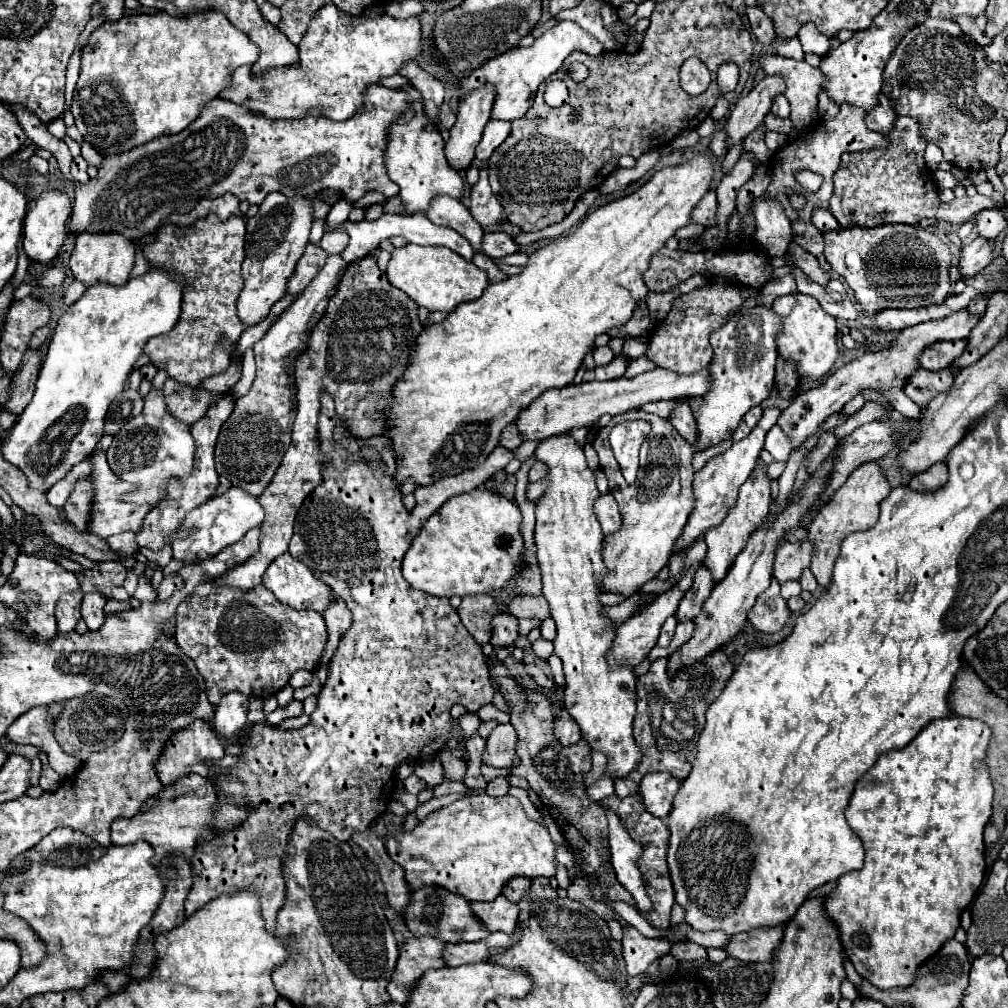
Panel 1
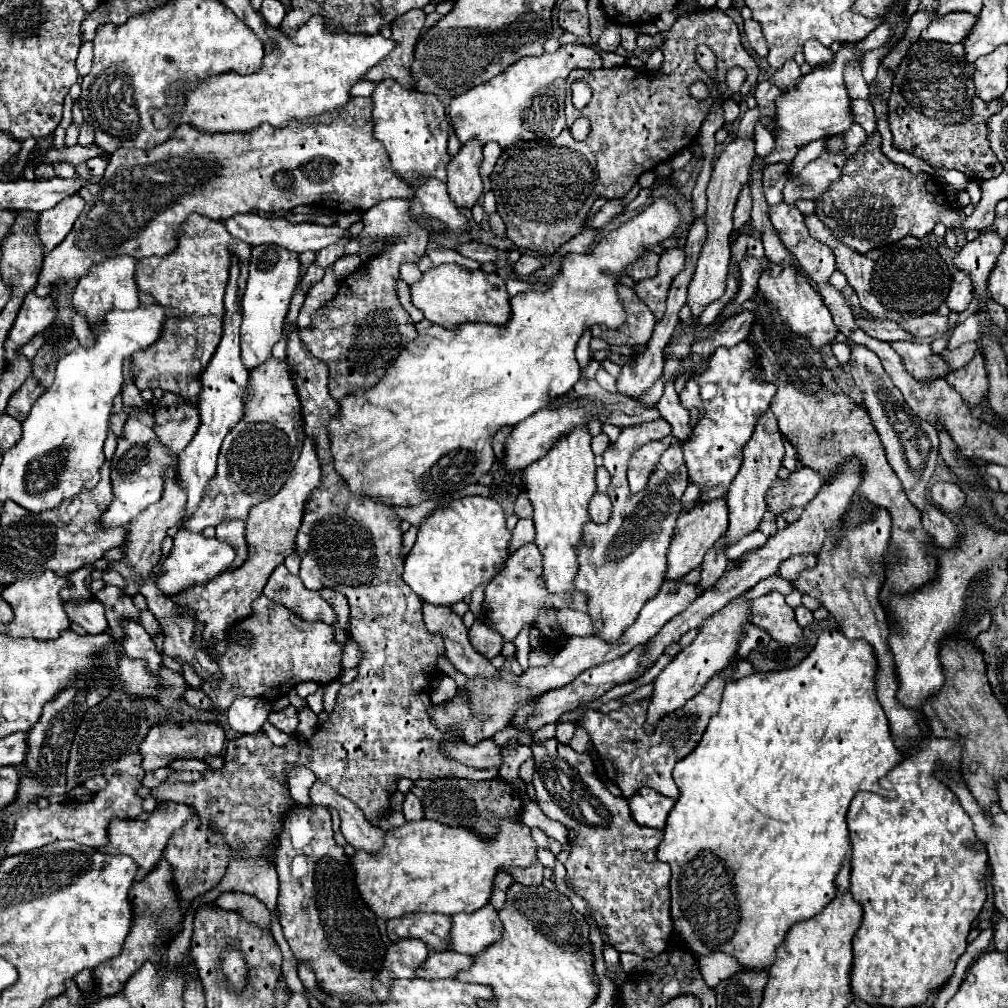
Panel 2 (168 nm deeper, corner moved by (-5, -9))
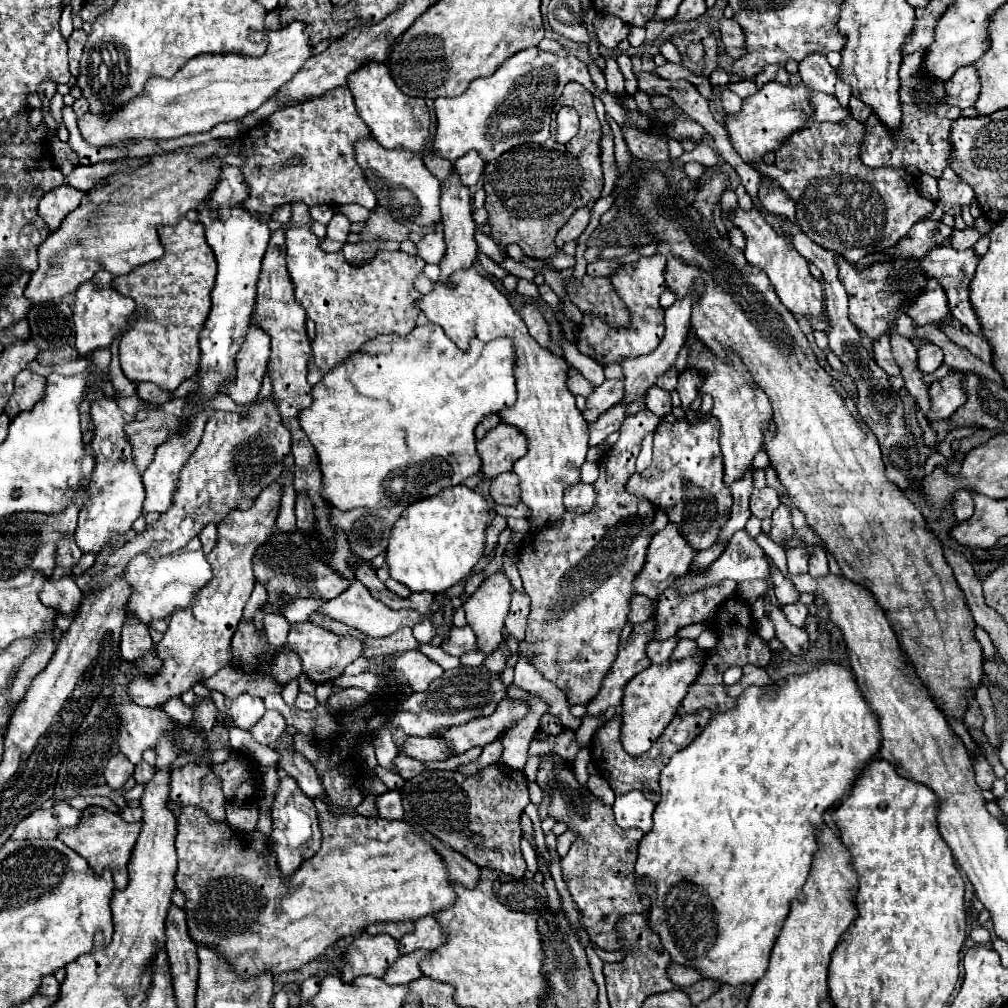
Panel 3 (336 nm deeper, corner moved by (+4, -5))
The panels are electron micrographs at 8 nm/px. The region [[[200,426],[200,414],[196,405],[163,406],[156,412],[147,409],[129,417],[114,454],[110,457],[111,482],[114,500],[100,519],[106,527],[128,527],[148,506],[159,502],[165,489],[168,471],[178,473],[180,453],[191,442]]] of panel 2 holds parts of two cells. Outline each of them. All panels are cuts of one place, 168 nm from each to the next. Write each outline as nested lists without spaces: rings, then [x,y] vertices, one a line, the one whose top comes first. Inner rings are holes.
[[[187,403],[185,406],[163,406],[153,413],[157,437],[174,454],[183,453],[199,429],[199,409],[194,403]]]
[[[147,409],[125,422],[114,454],[110,457],[114,500],[100,519],[106,527],[128,527],[148,506],[159,502],[165,489],[168,471],[178,473],[179,457],[163,445],[155,432],[155,416]]]

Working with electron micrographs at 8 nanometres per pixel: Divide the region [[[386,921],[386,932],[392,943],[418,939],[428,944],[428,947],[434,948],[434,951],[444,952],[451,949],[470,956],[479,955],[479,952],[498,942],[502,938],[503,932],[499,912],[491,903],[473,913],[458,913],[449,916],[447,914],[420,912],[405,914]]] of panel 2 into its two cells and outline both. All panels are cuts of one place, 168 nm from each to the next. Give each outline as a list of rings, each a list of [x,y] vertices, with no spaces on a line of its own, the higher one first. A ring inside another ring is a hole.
[[[491,903],[477,912],[454,914],[448,949],[470,956],[479,955],[479,952],[498,942],[502,938],[502,932],[503,924],[499,912]]]
[[[411,913],[386,920],[386,932],[392,943],[418,939],[434,951],[447,951],[450,943],[452,916],[438,913]]]

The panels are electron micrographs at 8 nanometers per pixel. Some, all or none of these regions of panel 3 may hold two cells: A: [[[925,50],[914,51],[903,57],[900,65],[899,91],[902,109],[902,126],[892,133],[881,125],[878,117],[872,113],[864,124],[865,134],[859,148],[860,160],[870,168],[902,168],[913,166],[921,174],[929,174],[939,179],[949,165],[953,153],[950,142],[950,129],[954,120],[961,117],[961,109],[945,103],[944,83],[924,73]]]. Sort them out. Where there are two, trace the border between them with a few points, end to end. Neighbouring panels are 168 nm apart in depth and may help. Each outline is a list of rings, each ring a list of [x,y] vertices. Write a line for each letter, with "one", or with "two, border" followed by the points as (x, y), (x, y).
A: one

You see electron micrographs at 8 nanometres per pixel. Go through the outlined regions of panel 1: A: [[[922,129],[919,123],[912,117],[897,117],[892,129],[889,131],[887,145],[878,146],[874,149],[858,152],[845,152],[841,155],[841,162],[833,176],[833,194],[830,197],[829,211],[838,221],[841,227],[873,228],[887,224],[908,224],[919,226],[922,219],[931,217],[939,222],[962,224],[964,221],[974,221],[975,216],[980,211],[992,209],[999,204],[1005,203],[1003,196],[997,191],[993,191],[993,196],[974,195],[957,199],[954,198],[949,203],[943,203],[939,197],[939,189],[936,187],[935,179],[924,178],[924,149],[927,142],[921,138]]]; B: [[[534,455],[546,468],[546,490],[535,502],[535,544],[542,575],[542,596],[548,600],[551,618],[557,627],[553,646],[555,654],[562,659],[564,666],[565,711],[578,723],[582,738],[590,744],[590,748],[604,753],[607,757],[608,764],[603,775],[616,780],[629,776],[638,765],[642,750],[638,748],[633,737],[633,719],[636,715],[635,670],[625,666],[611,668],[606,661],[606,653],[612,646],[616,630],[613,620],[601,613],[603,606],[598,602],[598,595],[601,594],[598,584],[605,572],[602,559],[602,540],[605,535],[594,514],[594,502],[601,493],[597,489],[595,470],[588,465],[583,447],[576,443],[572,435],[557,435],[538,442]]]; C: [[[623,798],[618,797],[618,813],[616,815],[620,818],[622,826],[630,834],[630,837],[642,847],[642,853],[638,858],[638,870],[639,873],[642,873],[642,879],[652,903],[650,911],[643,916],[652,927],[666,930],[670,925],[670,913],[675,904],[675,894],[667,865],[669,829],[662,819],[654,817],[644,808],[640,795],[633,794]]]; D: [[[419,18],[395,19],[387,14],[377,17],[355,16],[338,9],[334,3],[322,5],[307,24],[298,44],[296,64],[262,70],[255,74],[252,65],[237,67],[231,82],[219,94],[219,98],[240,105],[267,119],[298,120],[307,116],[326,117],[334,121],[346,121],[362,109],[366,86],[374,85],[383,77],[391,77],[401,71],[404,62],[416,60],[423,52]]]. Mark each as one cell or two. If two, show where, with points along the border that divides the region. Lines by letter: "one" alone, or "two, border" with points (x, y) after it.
A: one
B: one
C: one
D: one

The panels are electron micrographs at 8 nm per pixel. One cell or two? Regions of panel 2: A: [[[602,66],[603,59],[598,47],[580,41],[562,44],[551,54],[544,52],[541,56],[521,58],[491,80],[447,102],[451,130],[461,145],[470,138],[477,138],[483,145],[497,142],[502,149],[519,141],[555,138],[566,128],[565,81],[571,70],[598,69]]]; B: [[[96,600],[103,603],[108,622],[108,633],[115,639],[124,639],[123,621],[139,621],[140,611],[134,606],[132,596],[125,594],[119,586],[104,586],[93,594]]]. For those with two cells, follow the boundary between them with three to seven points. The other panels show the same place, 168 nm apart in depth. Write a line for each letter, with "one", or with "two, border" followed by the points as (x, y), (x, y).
A: one
B: one

